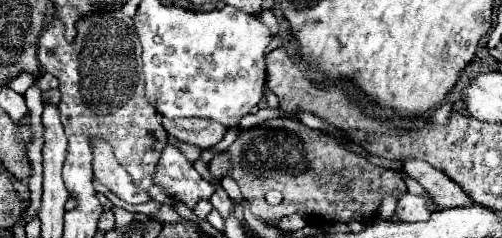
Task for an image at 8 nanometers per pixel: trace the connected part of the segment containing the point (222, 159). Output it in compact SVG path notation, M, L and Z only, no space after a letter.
M215 155L211 161L209 172L217 179L227 176L230 171L230 159L226 155Z

